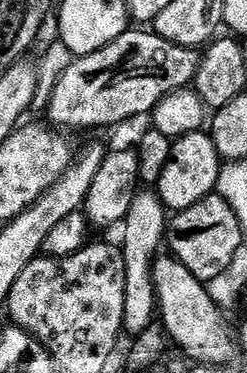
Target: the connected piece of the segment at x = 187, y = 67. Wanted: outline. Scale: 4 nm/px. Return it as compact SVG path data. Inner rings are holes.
M127 30L120 34L108 46L96 50L87 56L74 58L55 83L51 92L48 114L55 120L55 125L63 124L66 128L106 128L109 124L122 124L133 116L153 113L154 107L164 99L169 92L185 89L198 73L199 53L193 48L181 48L179 44L160 38L152 30L134 32Z

